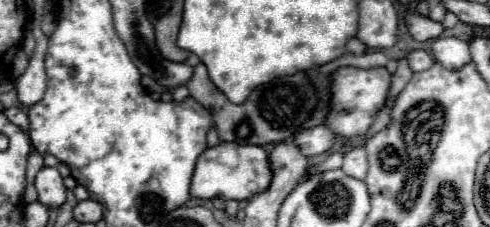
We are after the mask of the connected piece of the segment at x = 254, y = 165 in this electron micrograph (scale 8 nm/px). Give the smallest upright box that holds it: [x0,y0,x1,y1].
[190,142,272,200]

